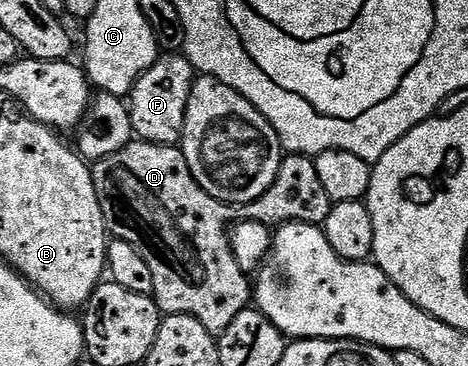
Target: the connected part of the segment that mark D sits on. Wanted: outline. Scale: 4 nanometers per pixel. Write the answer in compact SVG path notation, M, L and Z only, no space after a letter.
M132 141L124 149L120 149L108 157L97 160L97 162L93 164L92 174L94 177L96 197L98 198L100 209L102 210L102 222L105 223L107 232L109 232L113 238L132 245L132 249L136 249L136 253L140 253L140 257L144 257L144 265L148 265L148 269L152 269L152 285L154 286L152 298L154 302L158 304L159 312L161 312L163 316L191 315L192 317L196 317L196 321L200 321L200 325L204 325L212 333L226 331L228 325L232 325L232 321L236 321L238 314L247 310L252 303L252 287L248 282L248 275L246 279L245 273L242 272L242 270L244 270L243 264L232 253L232 249L230 248L231 236L228 234L228 228L231 225L237 225L239 223L262 223L268 229L277 228L283 223L312 223L322 225L325 224L332 206L328 193L324 193L324 187L320 185L320 177L316 174L314 159L308 155L287 154L285 158L283 158L280 169L276 173L276 181L272 181L270 188L260 197L256 197L256 201L252 201L251 203L239 203L237 205L222 203L216 197L204 193L204 189L200 189L200 185L192 177L192 173L184 161L181 150L179 150L177 146L167 145L165 143Z

